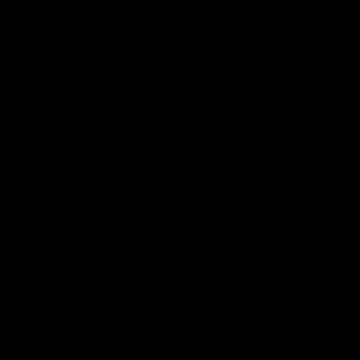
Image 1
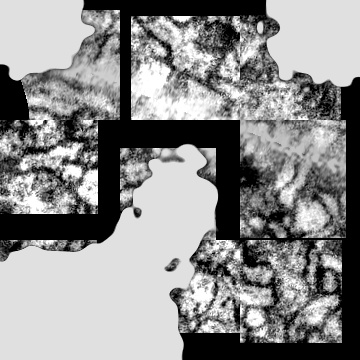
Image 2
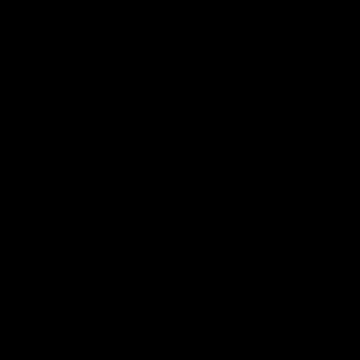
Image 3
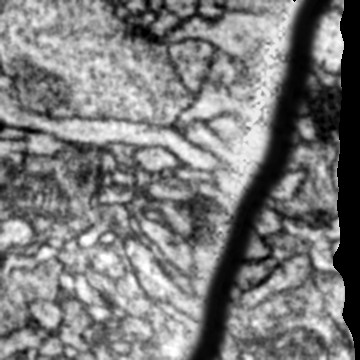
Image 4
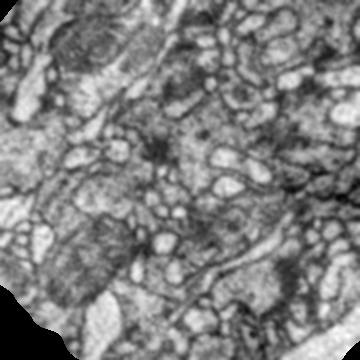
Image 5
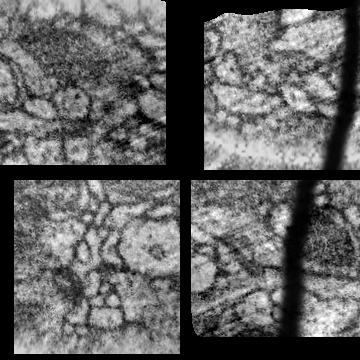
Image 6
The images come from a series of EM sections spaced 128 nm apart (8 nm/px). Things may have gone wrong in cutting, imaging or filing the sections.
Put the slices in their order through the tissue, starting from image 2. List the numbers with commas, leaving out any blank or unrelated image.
2, 4, 5, 6

